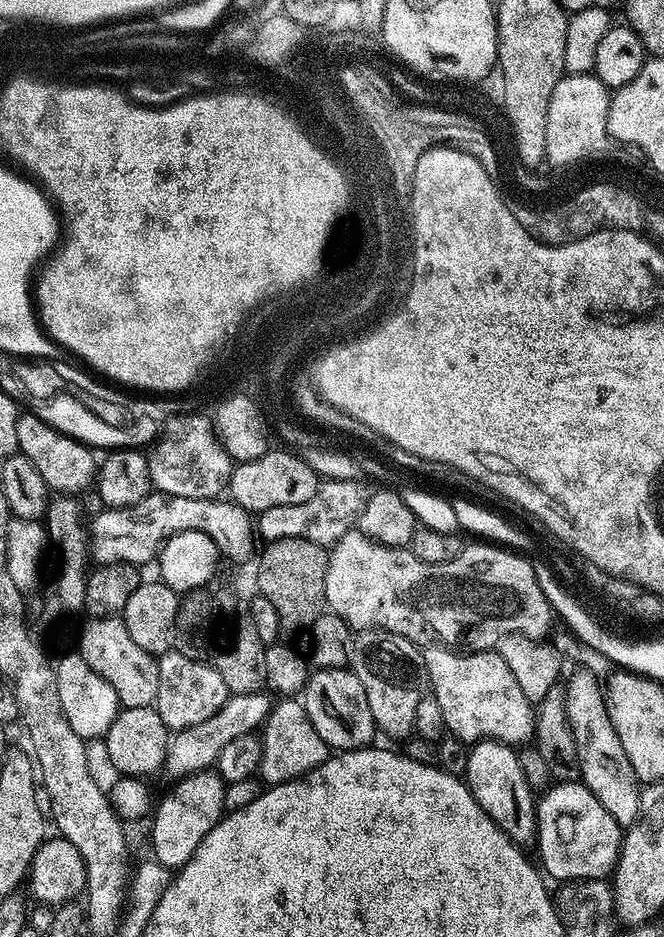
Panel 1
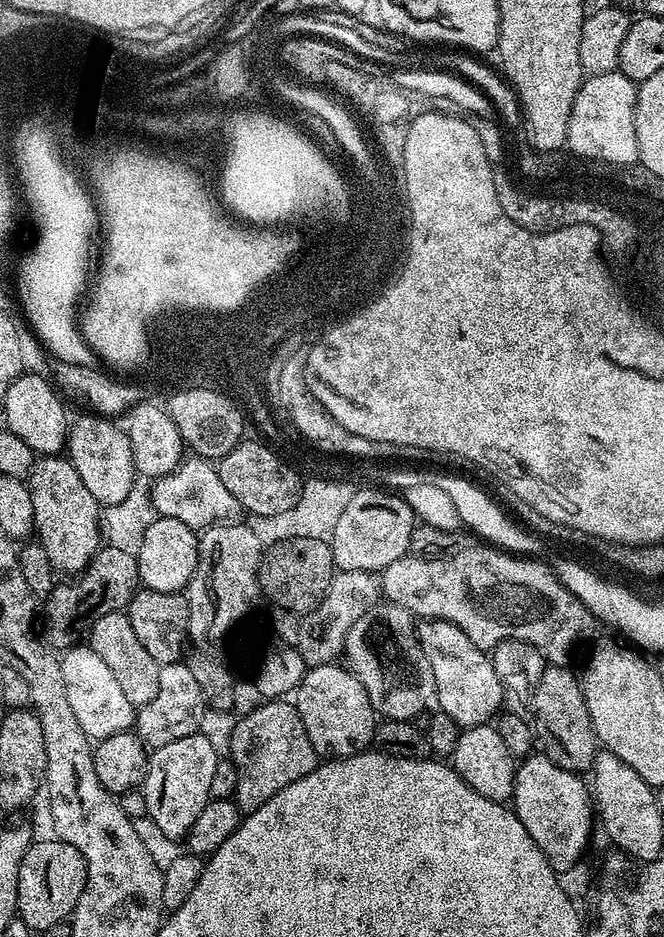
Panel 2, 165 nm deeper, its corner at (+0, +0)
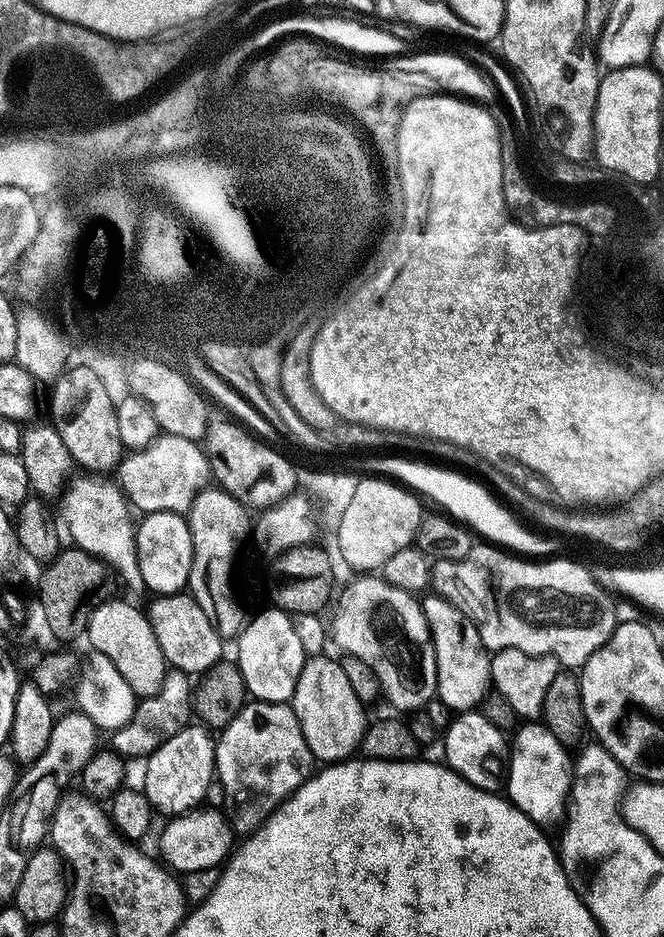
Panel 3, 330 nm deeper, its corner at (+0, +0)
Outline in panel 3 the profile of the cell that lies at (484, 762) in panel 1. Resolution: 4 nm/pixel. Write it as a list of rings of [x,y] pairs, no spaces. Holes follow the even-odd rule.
[[[480,710],[459,713],[443,733],[442,744],[443,740],[447,767],[463,780],[487,792],[499,793],[505,787],[510,744],[505,733],[488,722]]]

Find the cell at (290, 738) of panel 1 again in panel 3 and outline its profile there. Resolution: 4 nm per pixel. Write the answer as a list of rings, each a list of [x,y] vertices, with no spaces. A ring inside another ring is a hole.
[[[245,703],[219,736],[215,741],[215,779],[225,791],[227,821],[233,833],[244,838],[260,828],[269,814],[313,775],[314,757],[310,746],[306,746],[306,738],[302,738],[302,726],[298,726],[291,703]]]

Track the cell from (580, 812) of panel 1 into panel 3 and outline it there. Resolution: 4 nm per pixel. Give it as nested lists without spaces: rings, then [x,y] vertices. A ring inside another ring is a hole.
[[[524,722],[515,729],[514,735],[510,740],[510,759],[506,773],[506,796],[511,800],[512,805],[526,818],[530,818],[535,824],[549,826],[548,824],[559,825],[566,815],[568,806],[568,791],[572,788],[572,769],[573,761],[568,760],[569,749],[542,722]]]

